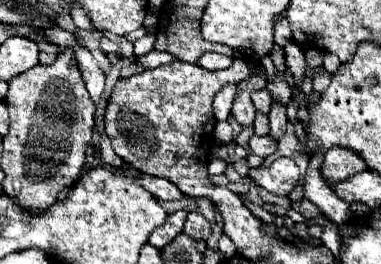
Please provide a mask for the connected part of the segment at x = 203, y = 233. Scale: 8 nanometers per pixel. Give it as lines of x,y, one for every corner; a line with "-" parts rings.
192,212
192,214
188,214
182,232
186,236
192,236
194,240
208,240
208,236
212,234
212,224
202,214

